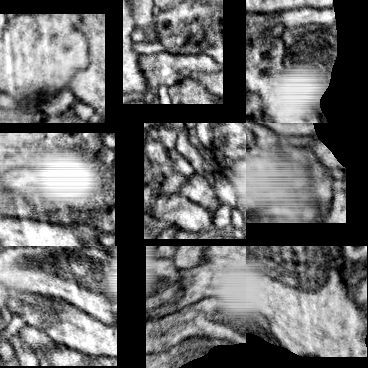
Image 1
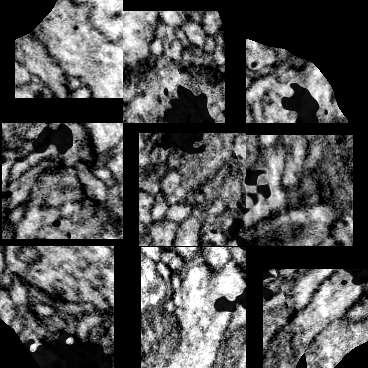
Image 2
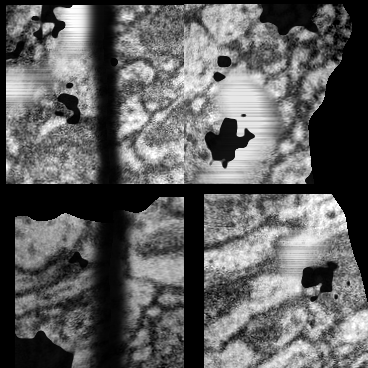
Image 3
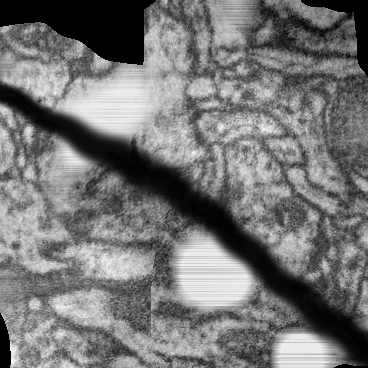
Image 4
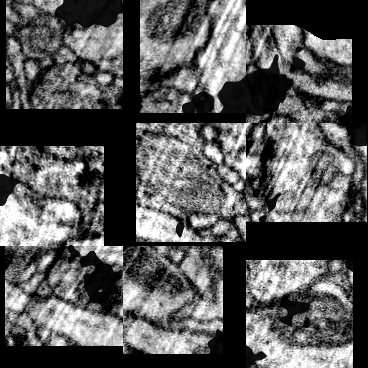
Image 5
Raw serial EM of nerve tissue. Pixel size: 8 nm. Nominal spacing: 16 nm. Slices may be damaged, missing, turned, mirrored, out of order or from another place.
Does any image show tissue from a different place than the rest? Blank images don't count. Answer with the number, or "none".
none

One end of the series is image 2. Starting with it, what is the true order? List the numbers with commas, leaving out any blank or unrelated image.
2, 1, 4, 3, 5

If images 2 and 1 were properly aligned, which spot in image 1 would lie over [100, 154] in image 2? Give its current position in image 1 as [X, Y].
[143, 90]

